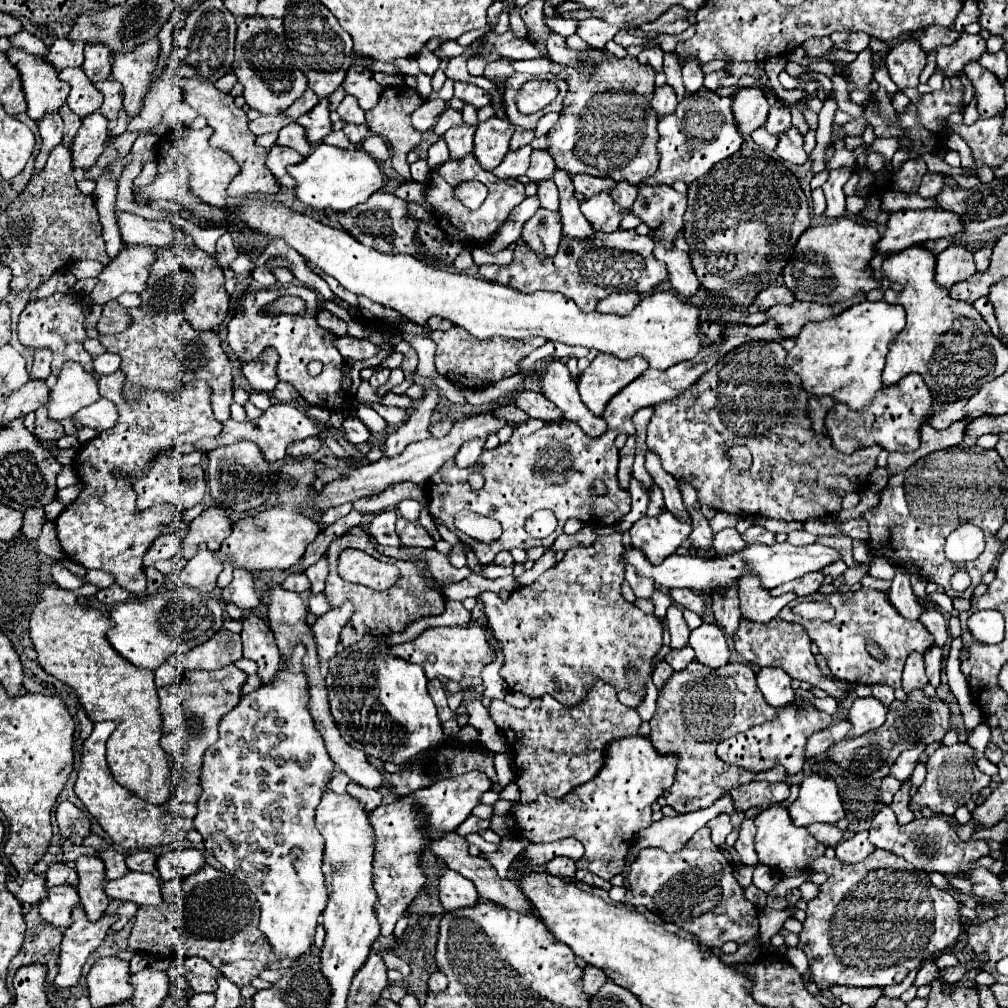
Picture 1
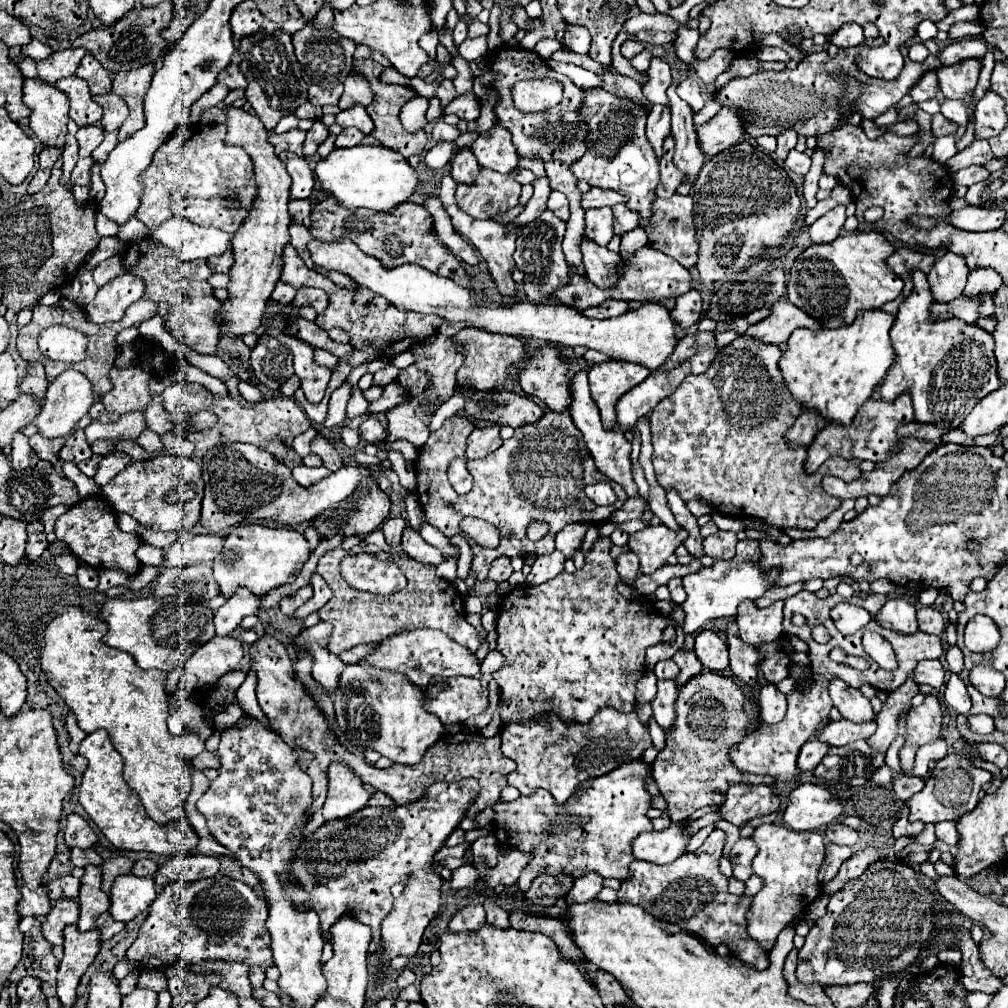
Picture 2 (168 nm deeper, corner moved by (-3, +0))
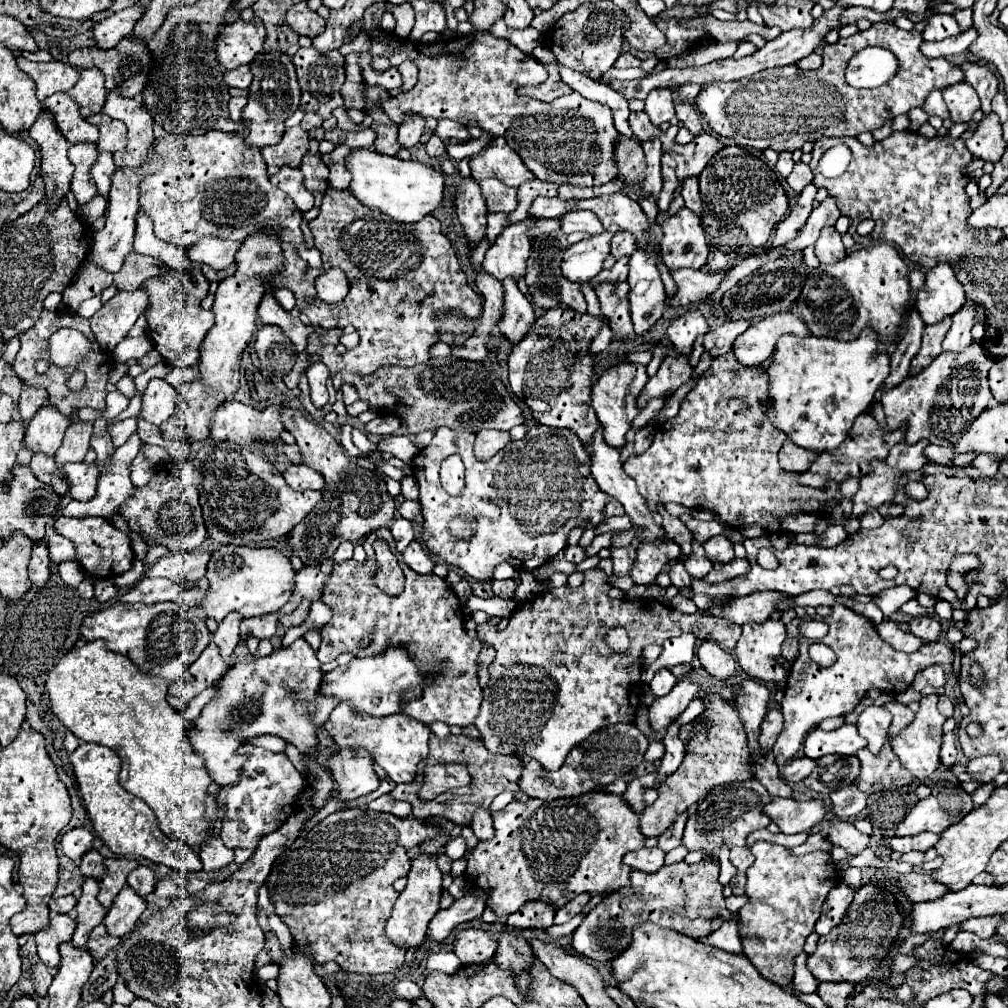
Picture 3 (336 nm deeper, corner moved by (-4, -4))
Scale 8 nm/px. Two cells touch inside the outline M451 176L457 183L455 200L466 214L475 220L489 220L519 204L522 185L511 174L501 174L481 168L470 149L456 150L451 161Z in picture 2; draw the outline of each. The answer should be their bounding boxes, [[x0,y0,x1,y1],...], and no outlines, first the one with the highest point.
[[451,149,481,185],[455,168,521,220]]

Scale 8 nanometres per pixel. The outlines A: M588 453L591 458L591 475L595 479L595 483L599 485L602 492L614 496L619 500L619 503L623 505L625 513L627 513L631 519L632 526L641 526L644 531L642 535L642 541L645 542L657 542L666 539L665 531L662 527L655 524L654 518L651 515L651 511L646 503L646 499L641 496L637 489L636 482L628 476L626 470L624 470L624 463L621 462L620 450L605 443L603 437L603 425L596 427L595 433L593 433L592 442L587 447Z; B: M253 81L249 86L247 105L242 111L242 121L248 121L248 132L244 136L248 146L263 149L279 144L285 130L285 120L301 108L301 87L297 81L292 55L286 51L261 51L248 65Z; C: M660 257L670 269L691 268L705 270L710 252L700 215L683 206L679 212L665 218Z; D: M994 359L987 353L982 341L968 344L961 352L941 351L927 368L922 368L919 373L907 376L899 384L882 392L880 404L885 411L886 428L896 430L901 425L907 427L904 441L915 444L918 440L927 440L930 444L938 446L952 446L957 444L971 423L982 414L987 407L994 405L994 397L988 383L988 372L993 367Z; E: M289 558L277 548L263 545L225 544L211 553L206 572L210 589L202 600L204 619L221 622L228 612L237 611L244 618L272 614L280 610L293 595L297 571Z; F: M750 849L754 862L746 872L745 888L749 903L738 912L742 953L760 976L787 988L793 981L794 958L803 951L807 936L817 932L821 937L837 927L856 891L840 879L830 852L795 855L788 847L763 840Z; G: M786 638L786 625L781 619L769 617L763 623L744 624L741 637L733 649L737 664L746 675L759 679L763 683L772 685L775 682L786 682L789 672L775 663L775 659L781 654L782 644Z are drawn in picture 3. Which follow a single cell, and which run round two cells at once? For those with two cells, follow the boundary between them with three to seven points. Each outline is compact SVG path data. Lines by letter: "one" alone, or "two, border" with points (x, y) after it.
A: one
B: one
C: one
D: one
E: one
F: two, border (839, 878), (823, 900), (821, 911), (815, 920), (814, 931)
G: one

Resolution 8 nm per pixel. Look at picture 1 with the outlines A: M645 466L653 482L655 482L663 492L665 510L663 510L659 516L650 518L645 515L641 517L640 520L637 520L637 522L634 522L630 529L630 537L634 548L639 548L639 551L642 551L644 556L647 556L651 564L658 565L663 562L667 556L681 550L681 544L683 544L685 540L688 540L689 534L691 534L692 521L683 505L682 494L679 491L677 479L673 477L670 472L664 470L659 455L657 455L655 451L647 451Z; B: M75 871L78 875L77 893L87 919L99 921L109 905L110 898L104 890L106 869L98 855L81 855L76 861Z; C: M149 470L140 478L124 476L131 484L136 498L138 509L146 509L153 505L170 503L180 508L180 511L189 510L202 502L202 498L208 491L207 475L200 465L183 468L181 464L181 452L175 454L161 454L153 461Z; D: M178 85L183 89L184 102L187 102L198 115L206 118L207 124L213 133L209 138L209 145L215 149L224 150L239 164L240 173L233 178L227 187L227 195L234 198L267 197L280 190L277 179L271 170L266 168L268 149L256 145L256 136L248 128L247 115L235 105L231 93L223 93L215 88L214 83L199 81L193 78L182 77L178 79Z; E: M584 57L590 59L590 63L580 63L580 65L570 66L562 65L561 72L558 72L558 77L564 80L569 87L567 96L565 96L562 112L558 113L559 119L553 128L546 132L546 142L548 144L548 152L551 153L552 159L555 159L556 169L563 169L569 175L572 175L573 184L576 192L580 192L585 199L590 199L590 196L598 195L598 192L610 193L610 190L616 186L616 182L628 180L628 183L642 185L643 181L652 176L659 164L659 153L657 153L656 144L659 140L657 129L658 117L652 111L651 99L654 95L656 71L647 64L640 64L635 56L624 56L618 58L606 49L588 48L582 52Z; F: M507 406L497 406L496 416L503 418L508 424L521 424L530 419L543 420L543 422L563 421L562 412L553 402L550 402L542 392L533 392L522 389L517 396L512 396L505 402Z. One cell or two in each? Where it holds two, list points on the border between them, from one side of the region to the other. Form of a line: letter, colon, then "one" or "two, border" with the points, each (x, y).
A: two, border (665, 509), (682, 520), (688, 517)
B: one
C: one
D: one
E: two, border (572, 175), (583, 173), (595, 176), (608, 176), (615, 183)
F: two, border (508, 401), (520, 407), (530, 418)

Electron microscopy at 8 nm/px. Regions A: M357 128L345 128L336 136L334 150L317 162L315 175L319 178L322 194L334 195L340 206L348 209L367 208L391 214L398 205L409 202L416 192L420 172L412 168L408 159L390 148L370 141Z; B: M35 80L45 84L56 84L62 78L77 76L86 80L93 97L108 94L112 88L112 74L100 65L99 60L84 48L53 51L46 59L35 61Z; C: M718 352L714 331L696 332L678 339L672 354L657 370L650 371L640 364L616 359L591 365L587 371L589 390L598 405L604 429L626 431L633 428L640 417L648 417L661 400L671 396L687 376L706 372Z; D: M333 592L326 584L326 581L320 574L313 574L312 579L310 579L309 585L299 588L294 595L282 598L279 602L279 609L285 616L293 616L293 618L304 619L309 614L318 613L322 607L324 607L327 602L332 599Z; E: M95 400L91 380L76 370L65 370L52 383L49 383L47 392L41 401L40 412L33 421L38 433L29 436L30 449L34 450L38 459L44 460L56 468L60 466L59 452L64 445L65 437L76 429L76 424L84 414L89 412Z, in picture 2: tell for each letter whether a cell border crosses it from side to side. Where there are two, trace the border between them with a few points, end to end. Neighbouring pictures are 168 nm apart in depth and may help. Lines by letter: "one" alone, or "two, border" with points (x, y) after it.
A: two, border (366, 141), (349, 147), (336, 147), (334, 149)
B: two, border (87, 53), (80, 60), (75, 72), (72, 74)
C: two, border (651, 371), (647, 377), (627, 391), (616, 402), (617, 427)
D: two, border (309, 584), (312, 588), (312, 594), (293, 615)
E: two, border (38, 433), (45, 438), (64, 438)

